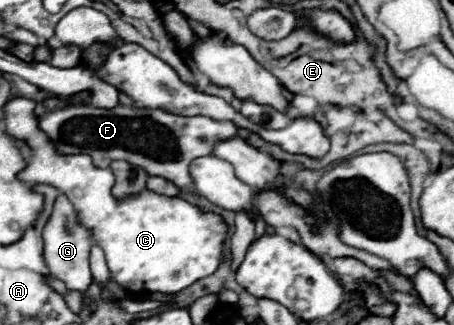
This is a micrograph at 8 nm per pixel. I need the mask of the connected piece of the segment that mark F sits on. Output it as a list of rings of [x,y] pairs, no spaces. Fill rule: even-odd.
[[[71,104],[39,118],[39,128],[49,136],[59,154],[87,154],[95,166],[107,168],[113,160],[127,160],[141,166],[149,176],[161,176],[179,188],[193,188],[189,176],[191,160],[213,152],[215,142],[237,134],[239,126],[231,120],[213,120],[205,116],[179,116],[165,110],[115,106],[113,110],[91,104]]]

